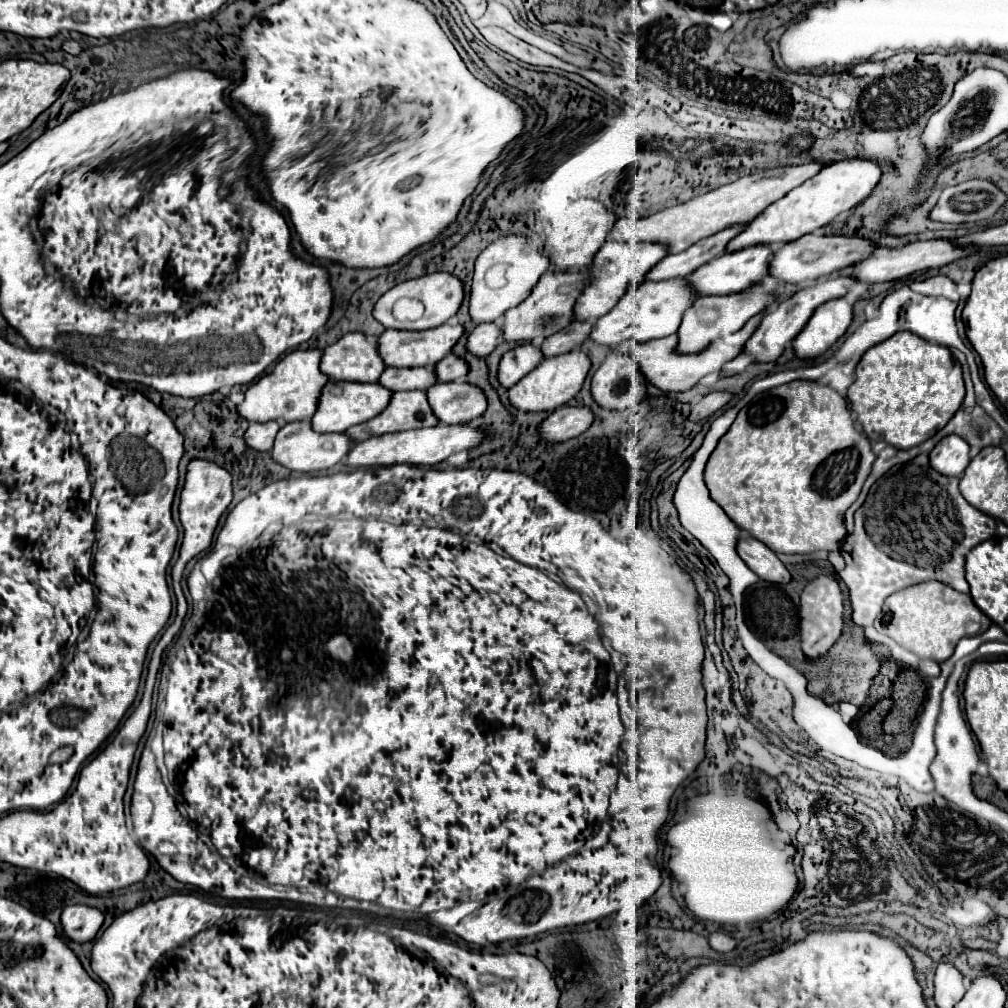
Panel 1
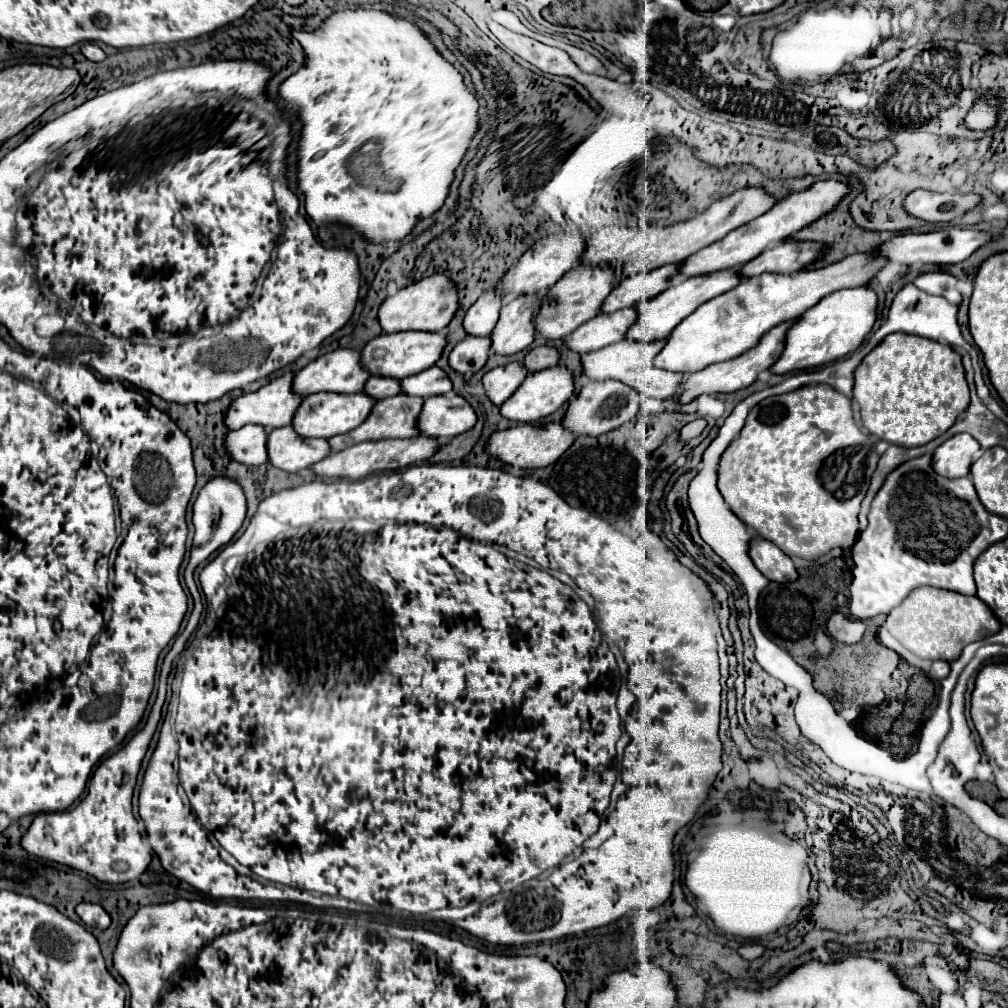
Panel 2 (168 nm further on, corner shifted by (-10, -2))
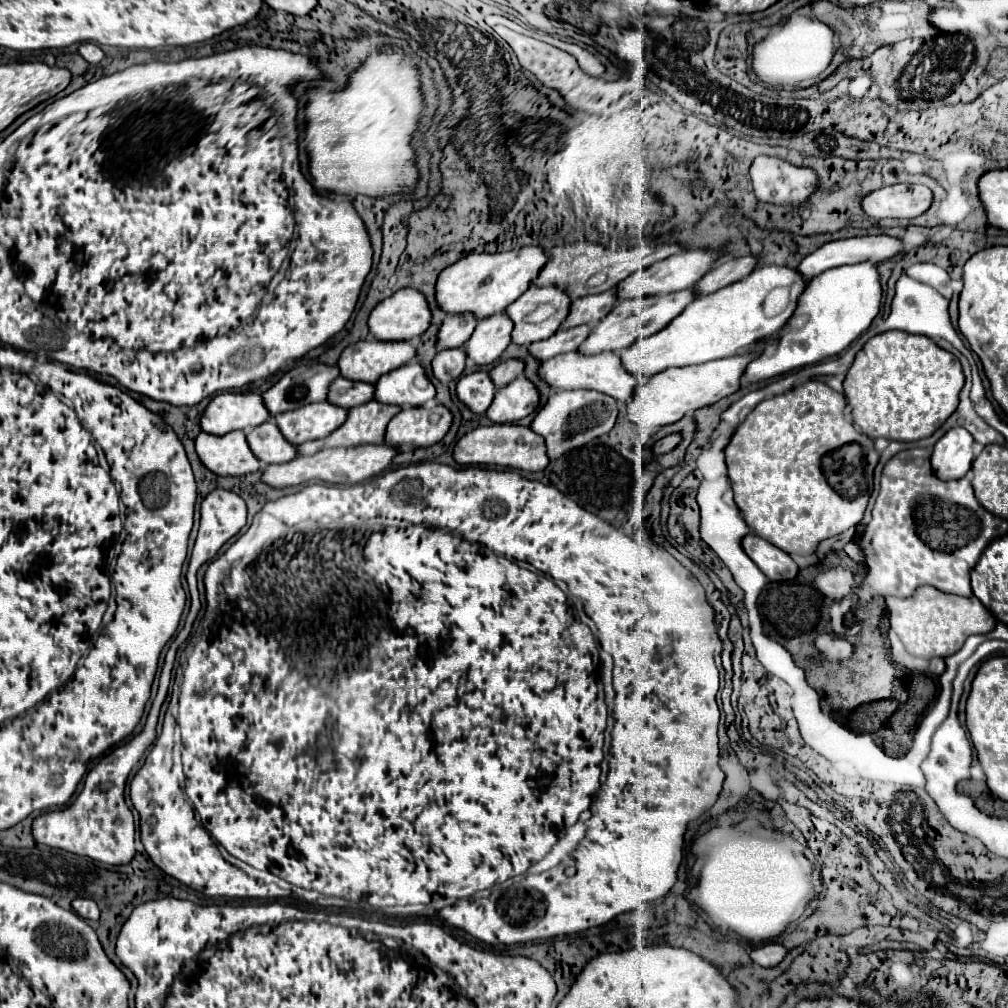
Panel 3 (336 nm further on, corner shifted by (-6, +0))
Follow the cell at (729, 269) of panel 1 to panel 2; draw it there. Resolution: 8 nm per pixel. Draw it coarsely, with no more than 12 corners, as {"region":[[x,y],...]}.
{"region":[[739,270],[675,282],[639,304],[627,338],[653,342],[705,300],[741,284]]}

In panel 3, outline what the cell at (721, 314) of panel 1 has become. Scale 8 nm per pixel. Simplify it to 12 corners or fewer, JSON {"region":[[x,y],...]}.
{"region":[[761,266],[619,352],[649,378],[781,330],[805,282]]}

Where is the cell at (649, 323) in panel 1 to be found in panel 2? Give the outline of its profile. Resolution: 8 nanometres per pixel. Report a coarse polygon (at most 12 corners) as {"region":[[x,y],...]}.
{"region":[[637,306],[601,314],[565,340],[579,354],[621,342]]}

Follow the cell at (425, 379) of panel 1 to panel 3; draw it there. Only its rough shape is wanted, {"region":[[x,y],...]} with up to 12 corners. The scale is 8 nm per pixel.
{"region":[[343,376],[331,382],[327,402],[347,410],[373,400],[373,386]]}

